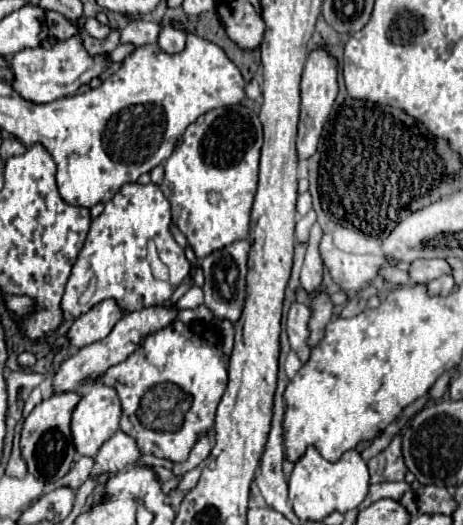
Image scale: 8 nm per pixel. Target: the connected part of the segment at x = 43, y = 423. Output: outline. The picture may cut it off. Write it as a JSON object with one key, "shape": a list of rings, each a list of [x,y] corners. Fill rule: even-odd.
{"shape":[[[77,393],[51,395],[49,399],[41,401],[31,411],[31,415],[25,419],[23,433],[21,433],[21,453],[23,453],[23,459],[27,463],[29,473],[35,479],[53,481],[61,473],[67,475],[71,471],[71,465],[75,459],[75,445],[73,445],[69,423],[71,423],[71,413],[73,413],[75,405],[79,403],[79,399],[81,397]]]}

